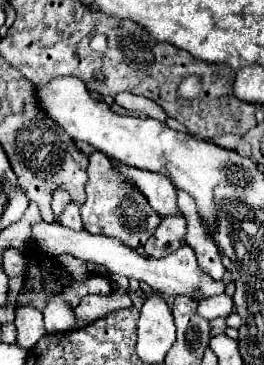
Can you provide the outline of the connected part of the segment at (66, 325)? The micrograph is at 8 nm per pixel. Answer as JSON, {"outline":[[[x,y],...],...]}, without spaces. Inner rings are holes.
{"outline":[[[52,296],[52,300],[48,300],[42,314],[46,332],[66,332],[78,324],[74,310],[68,308],[68,304],[64,304],[64,300],[60,300],[58,296]]]}

